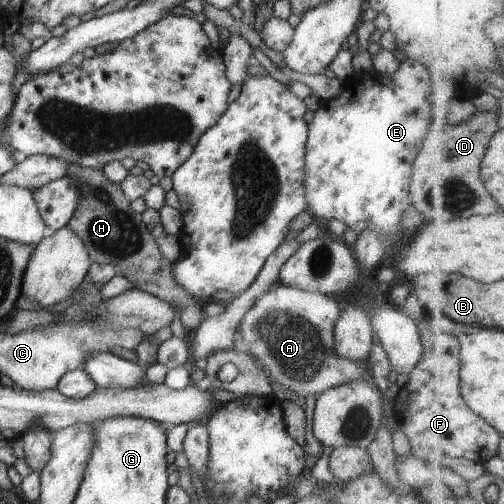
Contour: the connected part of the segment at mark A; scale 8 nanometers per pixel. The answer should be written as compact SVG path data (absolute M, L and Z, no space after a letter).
M277 283L268 292L265 292L245 312L237 330L238 338L243 338L249 345L249 351L275 378L275 381L297 394L317 396L336 385L348 384L351 381L372 382L370 367L360 362L340 359L333 350L333 332L336 321L339 319L339 306L329 296L303 291L294 287Z

